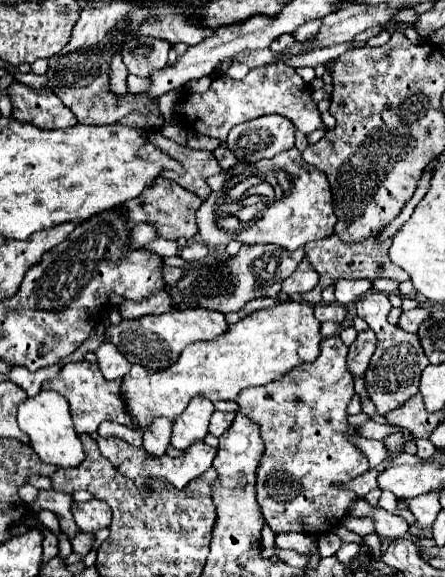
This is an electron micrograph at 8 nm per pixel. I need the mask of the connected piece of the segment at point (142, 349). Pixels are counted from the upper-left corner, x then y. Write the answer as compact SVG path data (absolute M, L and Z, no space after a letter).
M185 309L185 311L171 311L163 315L145 315L133 321L123 319L117 327L109 327L105 333L105 341L117 345L121 353L131 361L139 363L141 367L153 369L167 369L171 363L179 361L179 355L187 343L213 339L221 333L227 333L229 325L223 313L209 311L209 309Z

